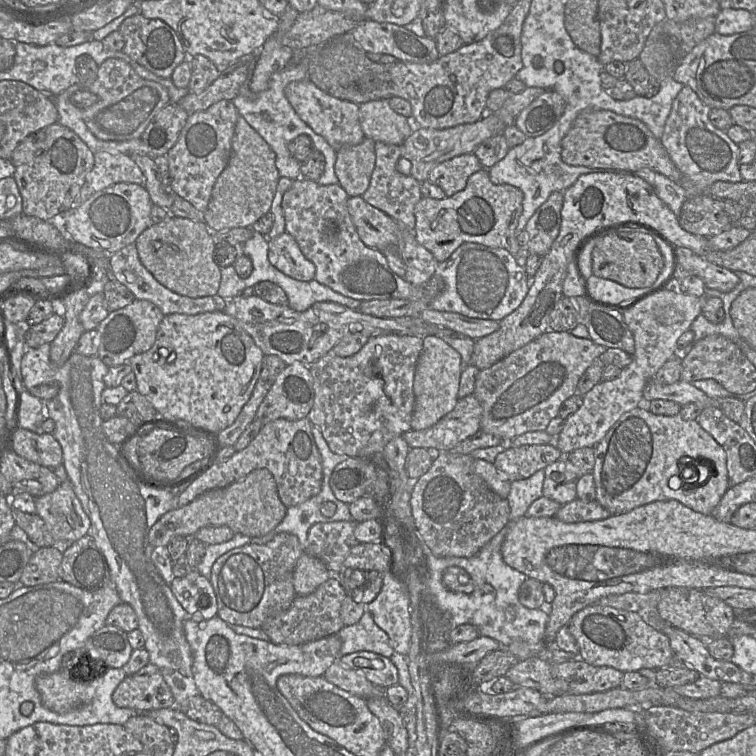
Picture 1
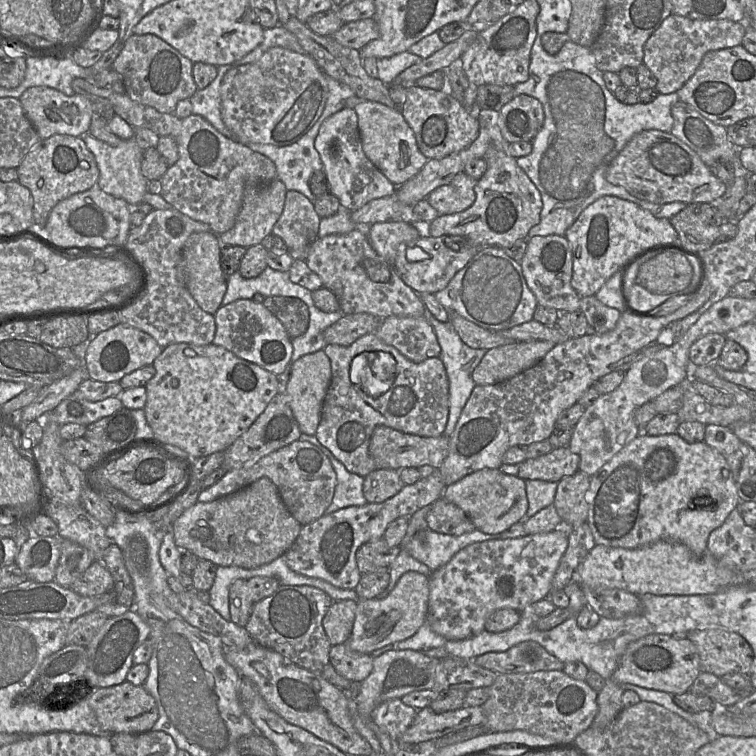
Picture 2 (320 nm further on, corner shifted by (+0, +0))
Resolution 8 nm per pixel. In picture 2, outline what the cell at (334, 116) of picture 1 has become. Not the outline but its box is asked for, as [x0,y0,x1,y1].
[314,107,398,211]

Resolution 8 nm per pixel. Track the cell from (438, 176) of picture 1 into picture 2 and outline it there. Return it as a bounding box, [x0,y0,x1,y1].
[427,172,478,215]

